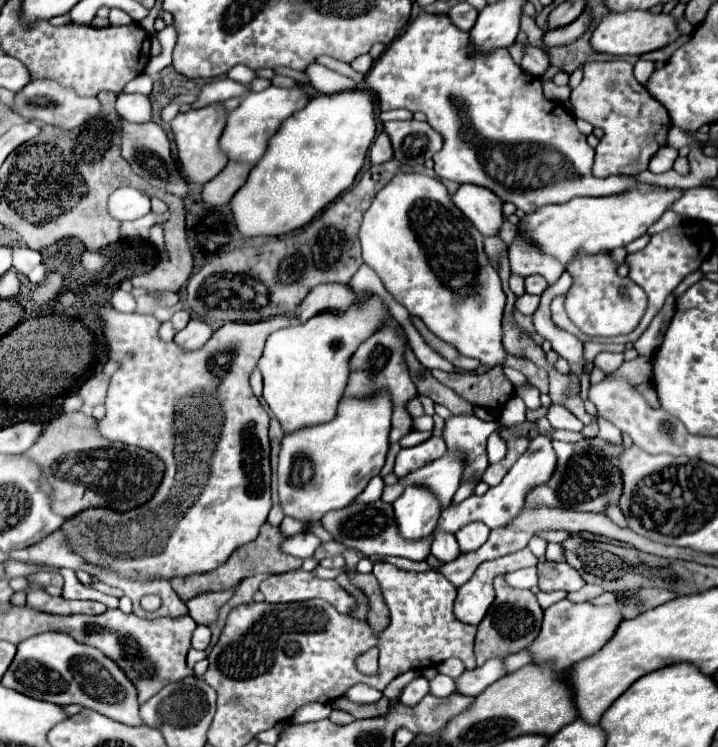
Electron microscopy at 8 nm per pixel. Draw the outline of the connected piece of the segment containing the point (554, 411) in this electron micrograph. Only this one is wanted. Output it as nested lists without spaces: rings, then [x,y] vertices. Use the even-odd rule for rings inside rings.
[[[553,405],[547,413],[547,419],[551,421],[551,425],[555,429],[569,429],[569,431],[581,431],[585,425],[565,407],[561,405]]]

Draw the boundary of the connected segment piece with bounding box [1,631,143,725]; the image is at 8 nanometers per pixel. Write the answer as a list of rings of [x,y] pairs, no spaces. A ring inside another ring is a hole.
[[[41,633],[17,645],[17,655],[3,675],[1,683],[33,699],[49,701],[55,705],[79,703],[105,717],[125,725],[143,725],[139,717],[137,691],[125,673],[107,659],[99,649],[81,645],[65,633]]]

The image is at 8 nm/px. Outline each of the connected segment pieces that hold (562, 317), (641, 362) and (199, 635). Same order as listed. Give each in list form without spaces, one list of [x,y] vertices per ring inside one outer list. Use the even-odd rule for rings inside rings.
[[[559,295],[559,297],[555,297],[553,303],[551,303],[551,319],[553,319],[553,323],[555,323],[557,327],[573,333],[573,335],[579,337],[581,341],[593,341],[591,337],[587,337],[585,333],[581,333],[581,331],[569,321],[569,317],[567,317],[567,313],[565,313],[565,307],[563,307],[563,301],[565,301],[565,295]]]
[[[635,357],[631,361],[625,361],[615,373],[619,373],[621,377],[627,377],[627,381],[639,385],[639,383],[649,383],[653,377],[653,363],[651,357]]]
[[[199,625],[193,633],[193,649],[207,649],[209,641],[211,641],[211,629]]]

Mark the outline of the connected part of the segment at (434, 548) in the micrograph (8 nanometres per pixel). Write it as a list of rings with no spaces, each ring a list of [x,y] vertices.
[[[437,533],[435,535],[435,541],[431,545],[431,553],[441,561],[441,563],[449,563],[449,561],[455,561],[461,551],[459,551],[459,545],[457,545],[457,539],[453,535],[447,535],[447,533]]]

